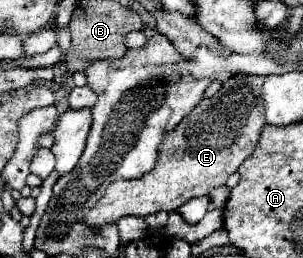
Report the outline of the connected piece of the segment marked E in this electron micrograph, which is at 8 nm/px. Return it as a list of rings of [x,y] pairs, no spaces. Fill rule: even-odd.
[[[241,73],[223,81],[221,89],[211,99],[203,99],[181,121],[181,127],[177,127],[177,131],[173,131],[173,135],[165,139],[165,147],[161,147],[161,159],[157,161],[157,167],[153,167],[153,171],[149,171],[149,175],[143,175],[141,179],[111,183],[105,195],[99,199],[99,203],[85,215],[85,223],[99,227],[103,223],[117,221],[123,215],[145,217],[157,211],[177,211],[185,201],[193,197],[203,197],[211,189],[225,185],[227,177],[239,169],[239,165],[247,159],[247,155],[255,149],[259,141],[263,127],[263,97],[261,97],[263,81],[265,77],[261,75],[241,75]]]

